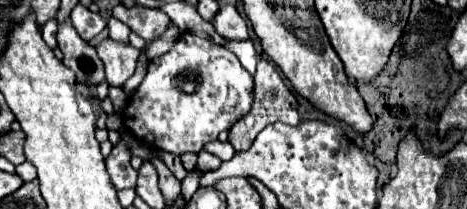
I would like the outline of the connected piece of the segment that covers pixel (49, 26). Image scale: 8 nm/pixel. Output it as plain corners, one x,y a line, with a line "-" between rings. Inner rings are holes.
54,18
48,20
48,22
42,26
42,38
44,38
44,42
46,42
50,48
56,46
56,28
58,28
58,24
56,24

